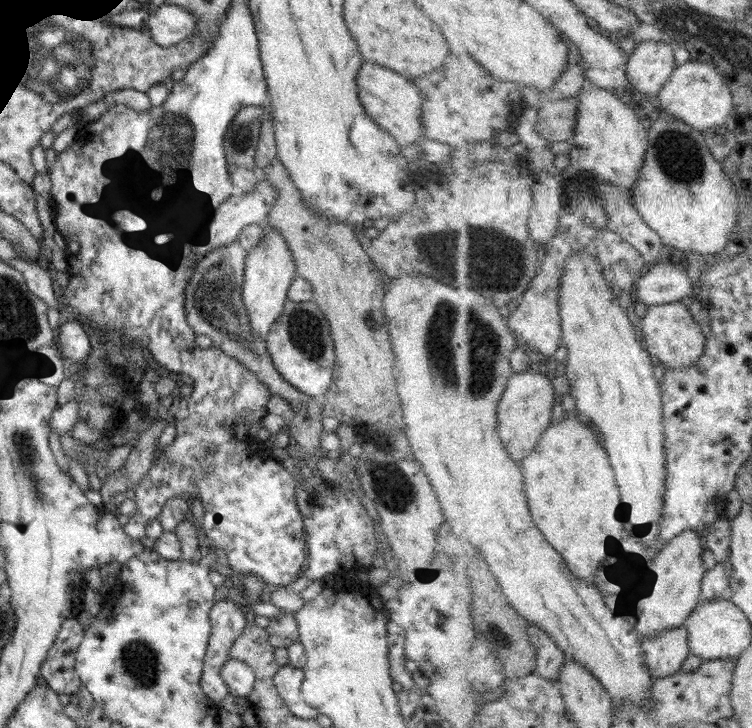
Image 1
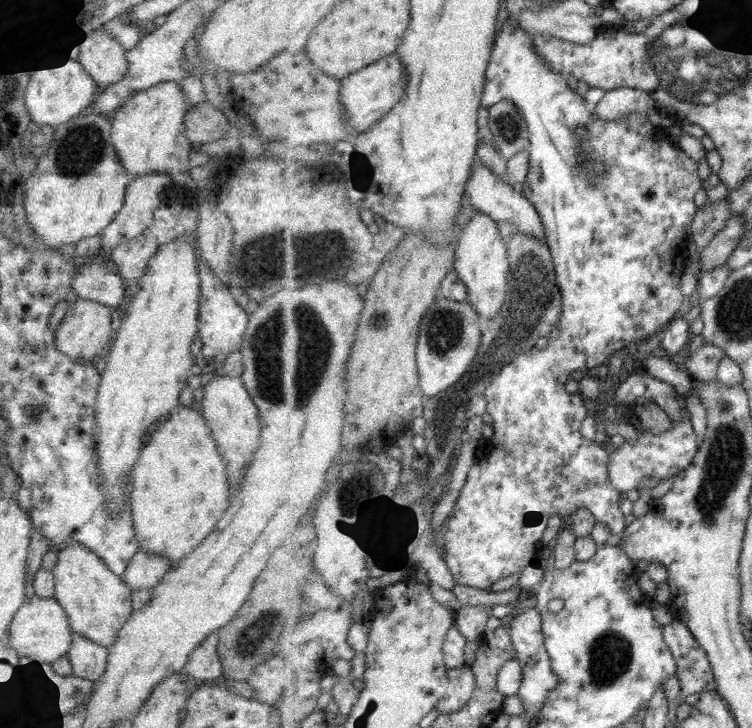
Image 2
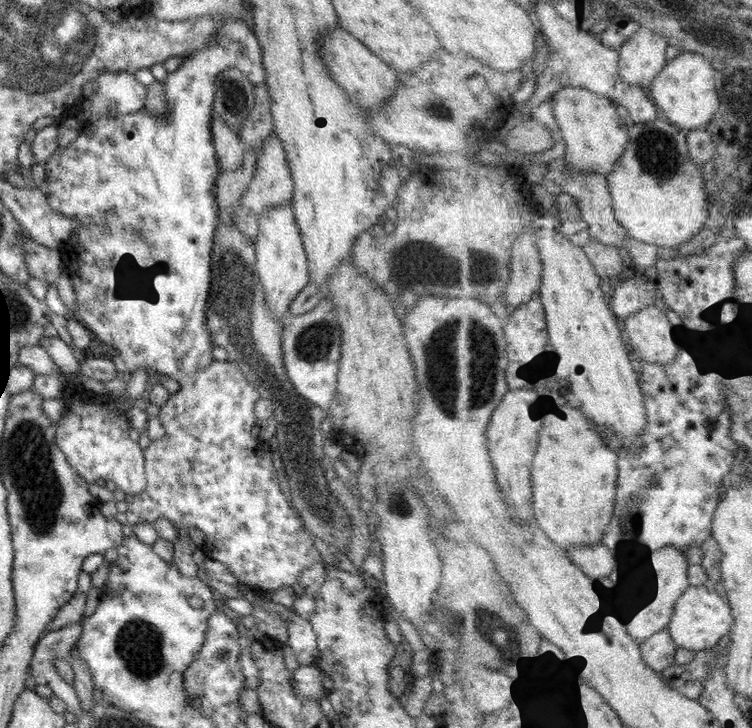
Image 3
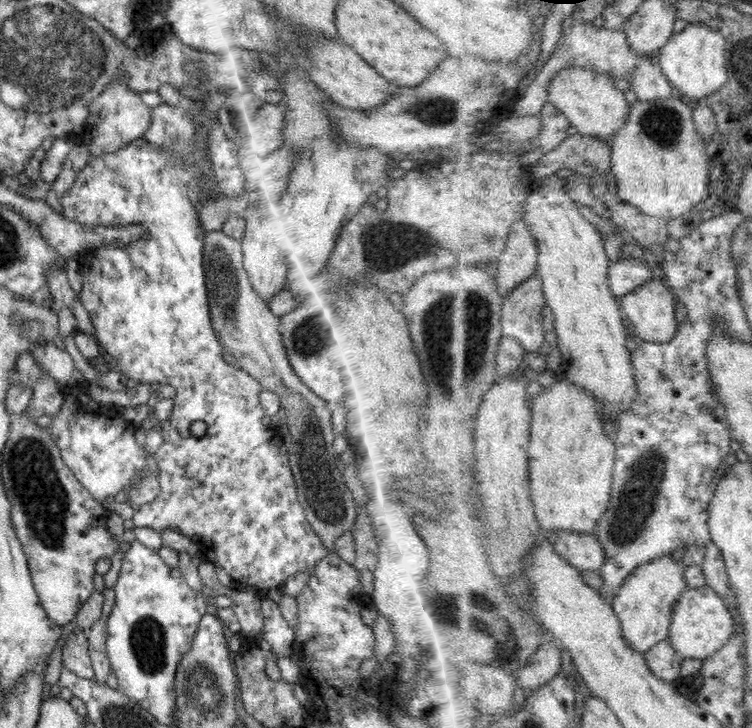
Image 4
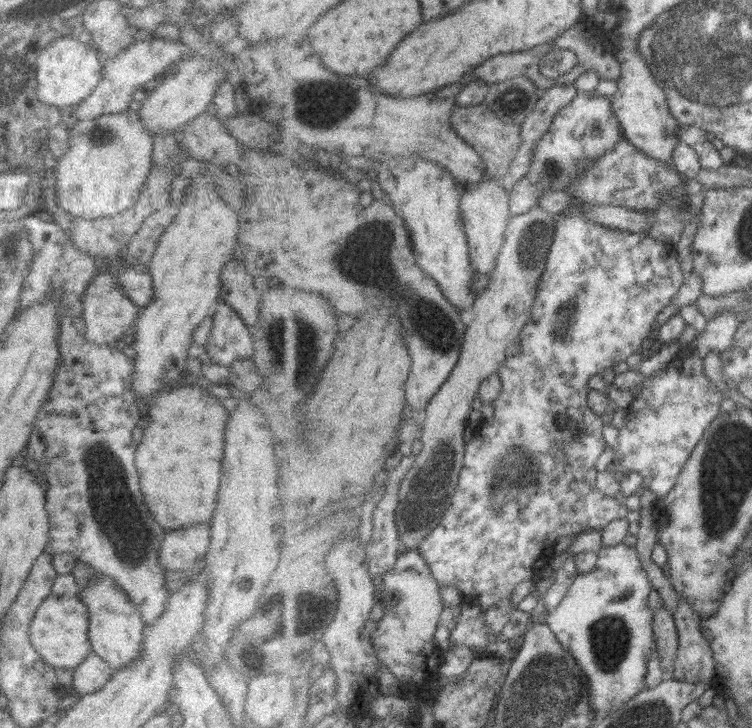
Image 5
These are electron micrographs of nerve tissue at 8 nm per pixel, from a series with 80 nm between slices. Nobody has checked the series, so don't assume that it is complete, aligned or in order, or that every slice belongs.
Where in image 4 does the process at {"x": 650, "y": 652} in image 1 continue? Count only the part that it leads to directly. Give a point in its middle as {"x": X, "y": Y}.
{"x": 664, "y": 661}

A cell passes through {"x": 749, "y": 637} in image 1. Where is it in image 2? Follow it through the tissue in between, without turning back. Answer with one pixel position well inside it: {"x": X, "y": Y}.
{"x": 38, "y": 630}

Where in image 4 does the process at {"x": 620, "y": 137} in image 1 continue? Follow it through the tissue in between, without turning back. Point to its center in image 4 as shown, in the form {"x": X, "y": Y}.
{"x": 599, "y": 110}

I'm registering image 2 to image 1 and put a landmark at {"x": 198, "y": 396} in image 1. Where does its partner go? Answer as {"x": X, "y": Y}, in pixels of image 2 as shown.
{"x": 553, "y": 396}

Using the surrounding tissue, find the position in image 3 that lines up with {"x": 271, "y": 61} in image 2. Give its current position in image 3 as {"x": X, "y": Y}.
{"x": 475, "y": 67}

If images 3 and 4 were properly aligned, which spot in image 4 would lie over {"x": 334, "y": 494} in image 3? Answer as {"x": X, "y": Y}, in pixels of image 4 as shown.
{"x": 341, "y": 489}

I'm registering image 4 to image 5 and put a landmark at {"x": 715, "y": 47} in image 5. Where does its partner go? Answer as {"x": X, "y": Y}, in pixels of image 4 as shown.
{"x": 38, "y": 52}

